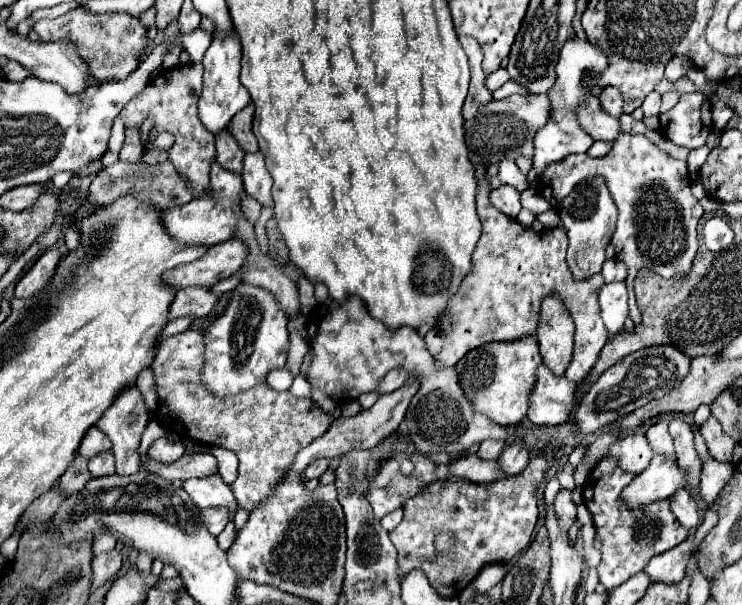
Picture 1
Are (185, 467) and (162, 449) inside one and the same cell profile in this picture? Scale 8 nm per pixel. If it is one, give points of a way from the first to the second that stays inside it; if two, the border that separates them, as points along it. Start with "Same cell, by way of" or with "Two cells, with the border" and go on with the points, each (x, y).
Two cells, with the border (148, 454), (153, 459), (156, 459), (157, 461), (166, 464), (177, 462), (179, 459), (181, 459), (181, 457), (183, 457), (183, 455), (186, 455)

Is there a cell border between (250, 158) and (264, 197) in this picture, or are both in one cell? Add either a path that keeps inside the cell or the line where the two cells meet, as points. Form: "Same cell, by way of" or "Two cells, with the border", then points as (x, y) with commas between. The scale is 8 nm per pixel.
Same cell, by way of (266, 187)

